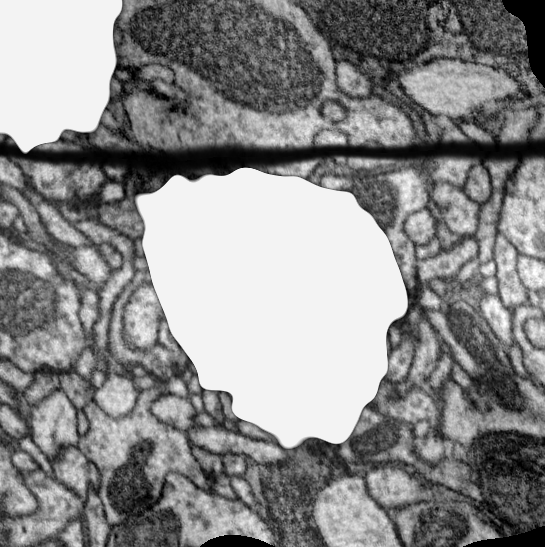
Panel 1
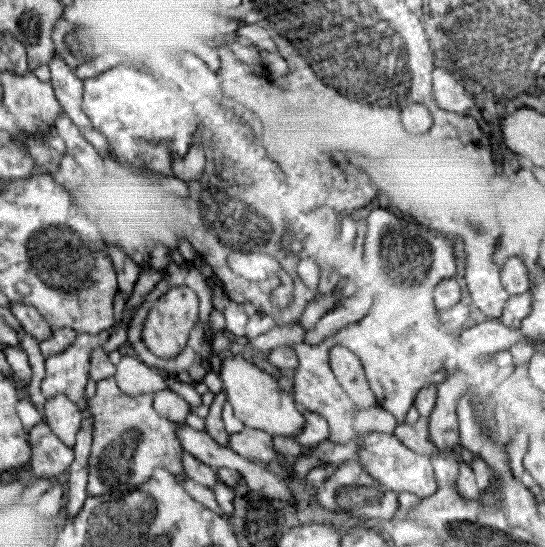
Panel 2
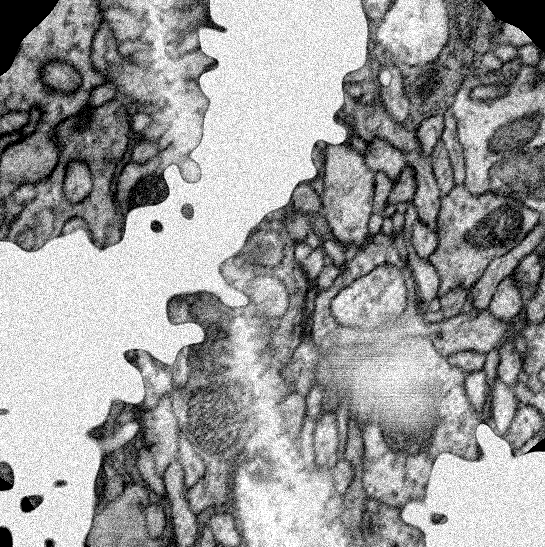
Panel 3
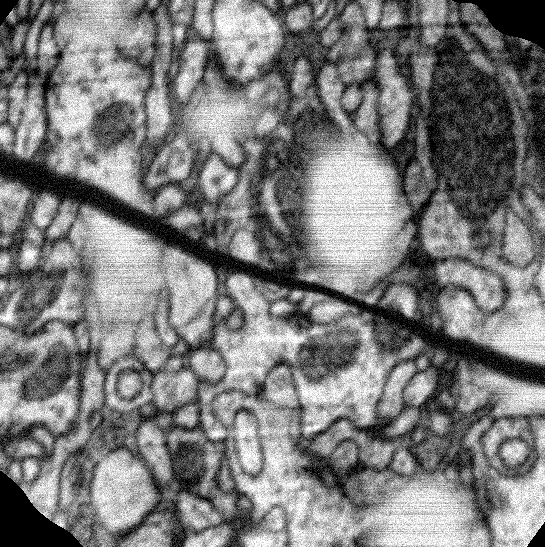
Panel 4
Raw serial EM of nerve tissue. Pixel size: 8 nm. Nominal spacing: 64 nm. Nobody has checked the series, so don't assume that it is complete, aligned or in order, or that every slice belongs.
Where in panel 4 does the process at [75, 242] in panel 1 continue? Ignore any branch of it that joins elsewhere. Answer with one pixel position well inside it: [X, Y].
[192, 62]

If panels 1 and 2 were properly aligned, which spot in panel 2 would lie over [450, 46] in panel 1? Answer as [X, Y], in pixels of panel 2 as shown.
[543, 99]

